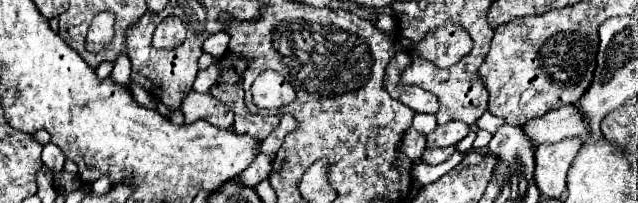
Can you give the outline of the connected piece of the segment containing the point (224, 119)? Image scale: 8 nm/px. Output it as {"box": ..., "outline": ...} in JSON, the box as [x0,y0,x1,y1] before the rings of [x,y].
{"box":[181,90,233,128],"outline":[[[195,90],[183,98],[181,112],[185,124],[193,124],[195,120],[205,120],[219,128],[229,128],[233,124],[233,112],[223,102],[215,100],[211,94],[199,94]]]}

